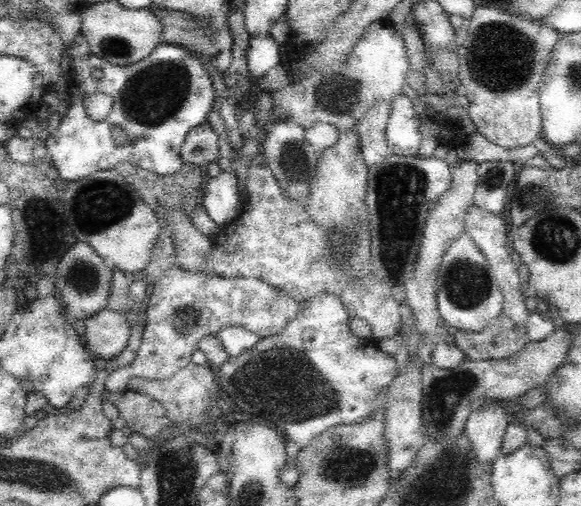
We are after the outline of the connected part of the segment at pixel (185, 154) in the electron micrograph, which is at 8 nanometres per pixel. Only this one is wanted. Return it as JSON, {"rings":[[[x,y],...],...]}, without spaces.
{"rings":[[[206,120],[201,125],[195,126],[186,135],[181,146],[181,157],[184,163],[196,166],[217,162],[219,157],[218,135],[209,121]]]}

